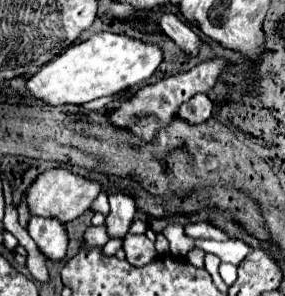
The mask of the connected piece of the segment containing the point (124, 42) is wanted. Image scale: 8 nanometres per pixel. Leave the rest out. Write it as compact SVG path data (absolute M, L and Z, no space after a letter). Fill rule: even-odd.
M103 31L77 45L71 45L59 57L43 65L33 77L27 79L25 87L29 95L43 105L83 105L97 97L115 95L133 85L139 85L141 81L147 81L159 63L161 49L157 45Z

